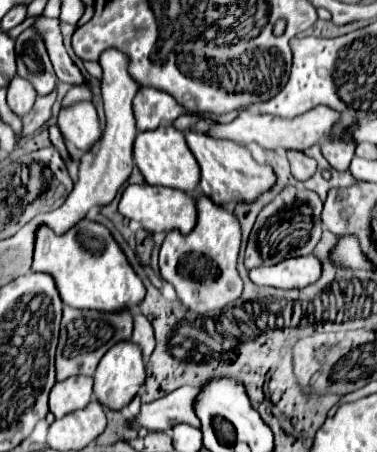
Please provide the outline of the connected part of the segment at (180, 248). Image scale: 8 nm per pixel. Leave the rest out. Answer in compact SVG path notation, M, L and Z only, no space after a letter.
M208 197L198 201L198 223L190 235L172 231L166 235L160 247L160 275L174 289L184 307L196 313L222 311L228 303L240 297L242 279L236 269L238 249L240 249L240 225L232 211L214 205Z

